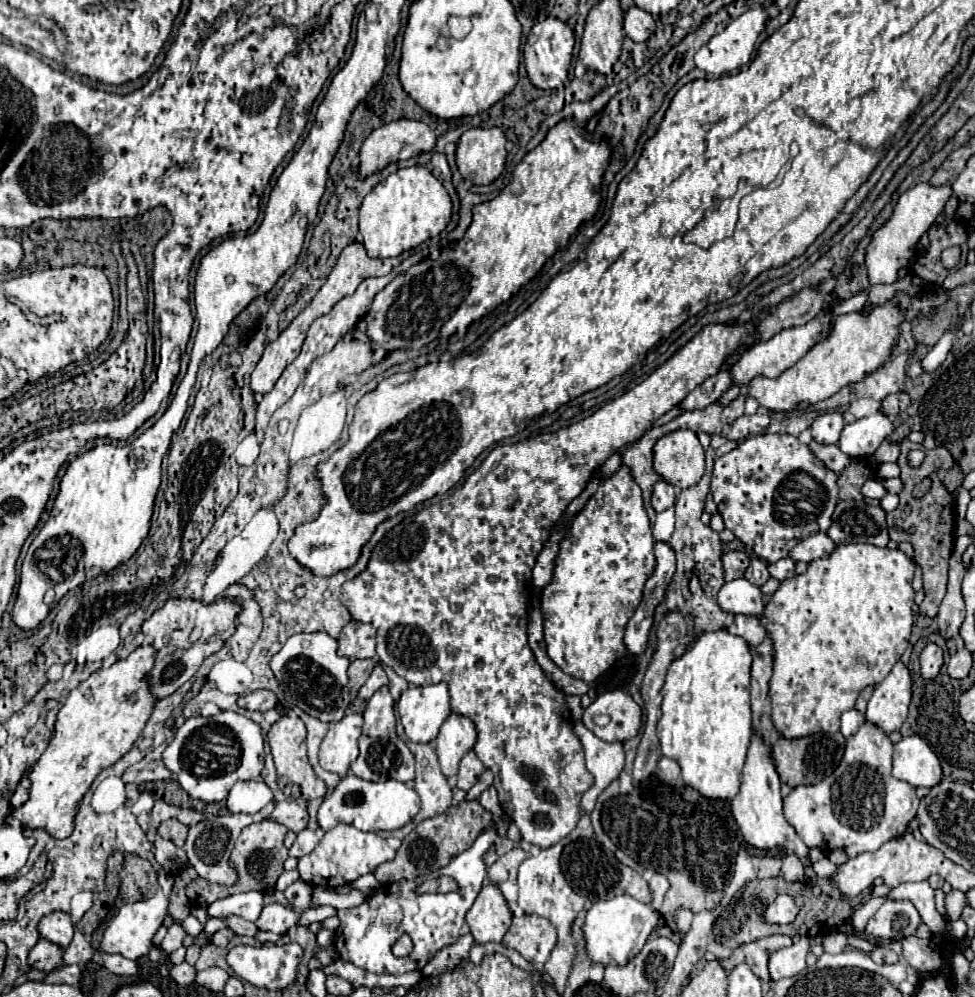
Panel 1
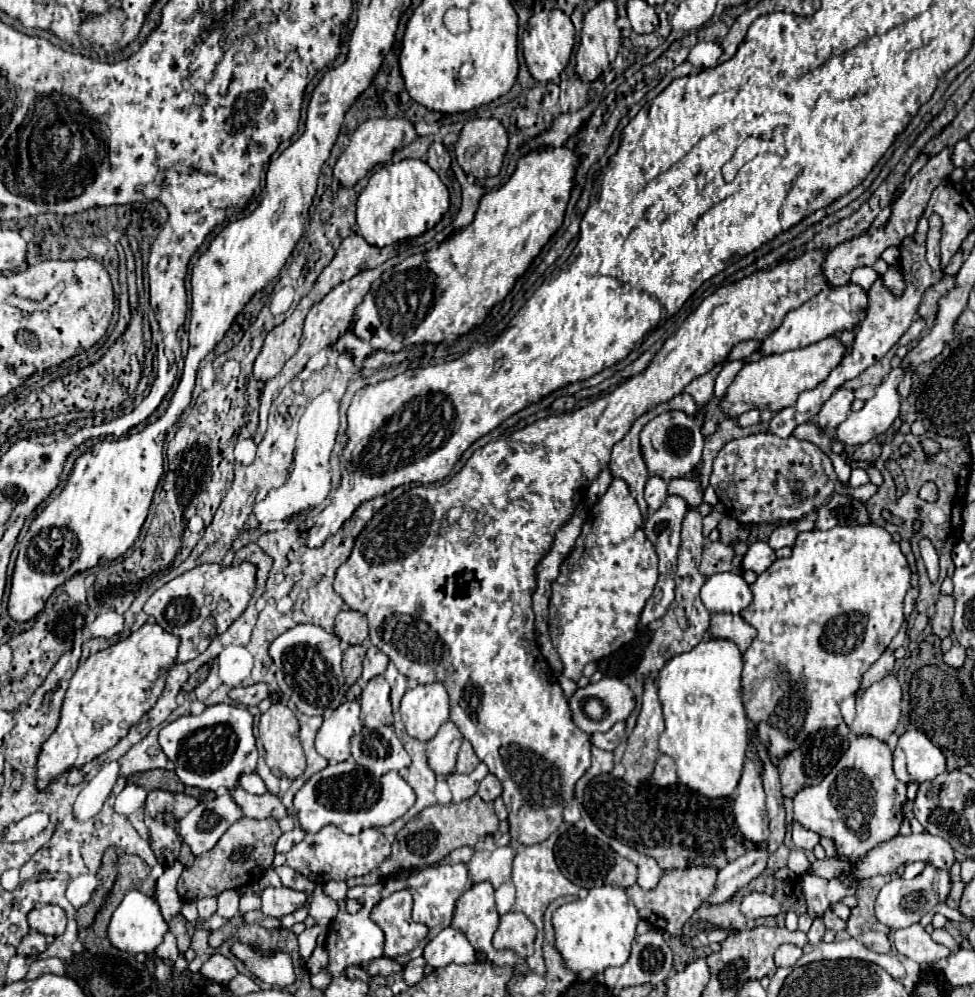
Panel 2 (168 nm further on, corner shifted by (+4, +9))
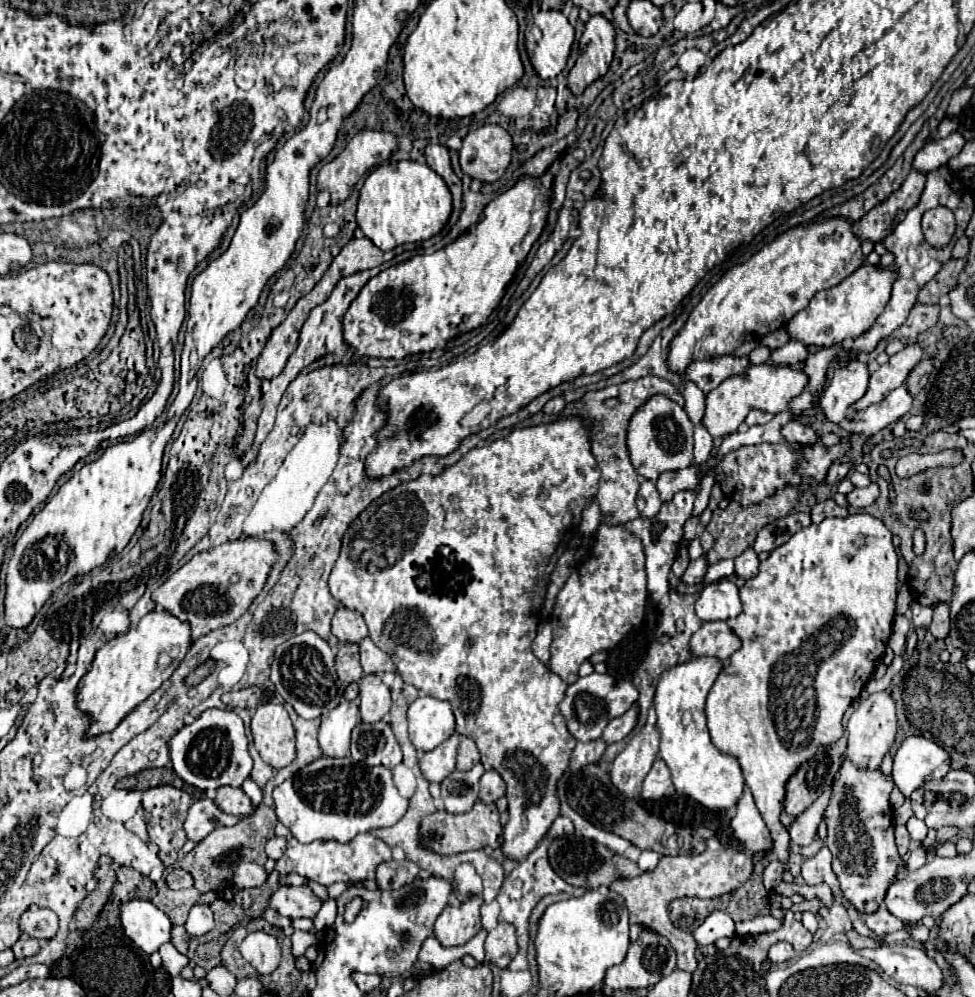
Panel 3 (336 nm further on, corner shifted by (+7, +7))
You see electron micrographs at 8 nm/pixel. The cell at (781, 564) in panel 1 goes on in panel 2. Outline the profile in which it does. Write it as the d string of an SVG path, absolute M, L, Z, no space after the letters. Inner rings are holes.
M757 541L757 543L753 543L753 545L749 547L749 551L745 553L745 557L743 557L743 567L755 571L757 575L761 575L761 573L767 571L775 561L777 561L775 551L773 551L767 543Z

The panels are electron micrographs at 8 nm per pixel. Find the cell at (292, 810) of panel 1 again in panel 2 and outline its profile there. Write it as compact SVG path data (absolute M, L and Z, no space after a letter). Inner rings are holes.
M233 789L231 791L233 799L237 801L237 805L243 809L245 817L251 819L283 819L287 815L285 805L281 803L281 799L273 793L265 793L265 795L249 795L243 789Z

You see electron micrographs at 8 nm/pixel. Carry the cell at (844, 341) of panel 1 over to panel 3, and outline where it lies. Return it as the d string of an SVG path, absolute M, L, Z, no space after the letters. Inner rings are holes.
M772 363L752 365L746 377L734 375L706 395L706 411L702 417L702 425L718 441L730 433L736 433L750 409L760 409L768 413L788 411L788 403L802 393L806 381L808 377L802 371L792 371L790 367L776 367Z

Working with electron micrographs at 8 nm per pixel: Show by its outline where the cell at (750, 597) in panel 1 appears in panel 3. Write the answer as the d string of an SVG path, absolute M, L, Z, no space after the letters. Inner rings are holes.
M728 579L706 585L696 601L696 615L702 621L726 621L730 617L736 617L740 611L742 605L738 587Z

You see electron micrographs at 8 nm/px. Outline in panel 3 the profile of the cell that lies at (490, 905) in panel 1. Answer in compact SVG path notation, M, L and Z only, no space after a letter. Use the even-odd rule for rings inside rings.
M470 897L460 905L448 905L434 923L434 937L442 947L468 943L480 929L480 897Z

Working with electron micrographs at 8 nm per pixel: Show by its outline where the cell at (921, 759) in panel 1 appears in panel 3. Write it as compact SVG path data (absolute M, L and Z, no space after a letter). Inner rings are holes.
M908 737L894 757L894 783L904 797L932 779L942 779L950 771L948 753L926 737Z

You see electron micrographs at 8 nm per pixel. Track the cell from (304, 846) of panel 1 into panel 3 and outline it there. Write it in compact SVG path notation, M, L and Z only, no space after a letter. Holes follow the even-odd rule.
M272 837L268 843L266 843L266 855L274 861L278 861L286 851L286 839L284 837Z

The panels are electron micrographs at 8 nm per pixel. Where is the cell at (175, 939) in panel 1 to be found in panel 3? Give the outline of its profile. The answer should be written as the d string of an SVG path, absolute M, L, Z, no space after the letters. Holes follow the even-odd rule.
M164 943L160 947L160 955L162 955L162 967L168 971L170 977L180 975L180 971L188 965L188 957L178 953L172 943Z

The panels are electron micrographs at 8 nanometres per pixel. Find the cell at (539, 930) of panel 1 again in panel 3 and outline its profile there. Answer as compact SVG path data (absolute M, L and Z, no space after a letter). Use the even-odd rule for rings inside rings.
M498 923L484 941L486 961L494 963L500 969L506 969L508 963L514 959L518 945L516 945L516 931L510 923Z

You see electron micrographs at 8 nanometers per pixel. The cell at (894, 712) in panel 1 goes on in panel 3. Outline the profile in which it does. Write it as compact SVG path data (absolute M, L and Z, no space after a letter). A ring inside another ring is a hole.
M888 691L872 693L866 701L858 705L848 721L848 757L858 769L880 769L880 763L888 749L894 743L898 725L896 725L896 709Z

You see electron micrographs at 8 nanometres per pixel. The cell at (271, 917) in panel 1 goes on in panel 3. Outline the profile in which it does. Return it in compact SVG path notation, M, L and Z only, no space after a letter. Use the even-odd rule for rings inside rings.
M284 885L270 897L270 907L290 919L296 917L314 919L322 907L322 899L318 899L318 895L308 885L300 887Z

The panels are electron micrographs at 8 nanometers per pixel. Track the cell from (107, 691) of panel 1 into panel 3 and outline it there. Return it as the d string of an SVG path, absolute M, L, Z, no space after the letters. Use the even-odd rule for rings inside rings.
M150 611L128 633L104 643L92 661L92 669L82 677L78 689L78 707L92 715L88 735L112 731L132 709L136 709L162 681L166 681L180 665L192 645L190 625L178 621L170 611Z

